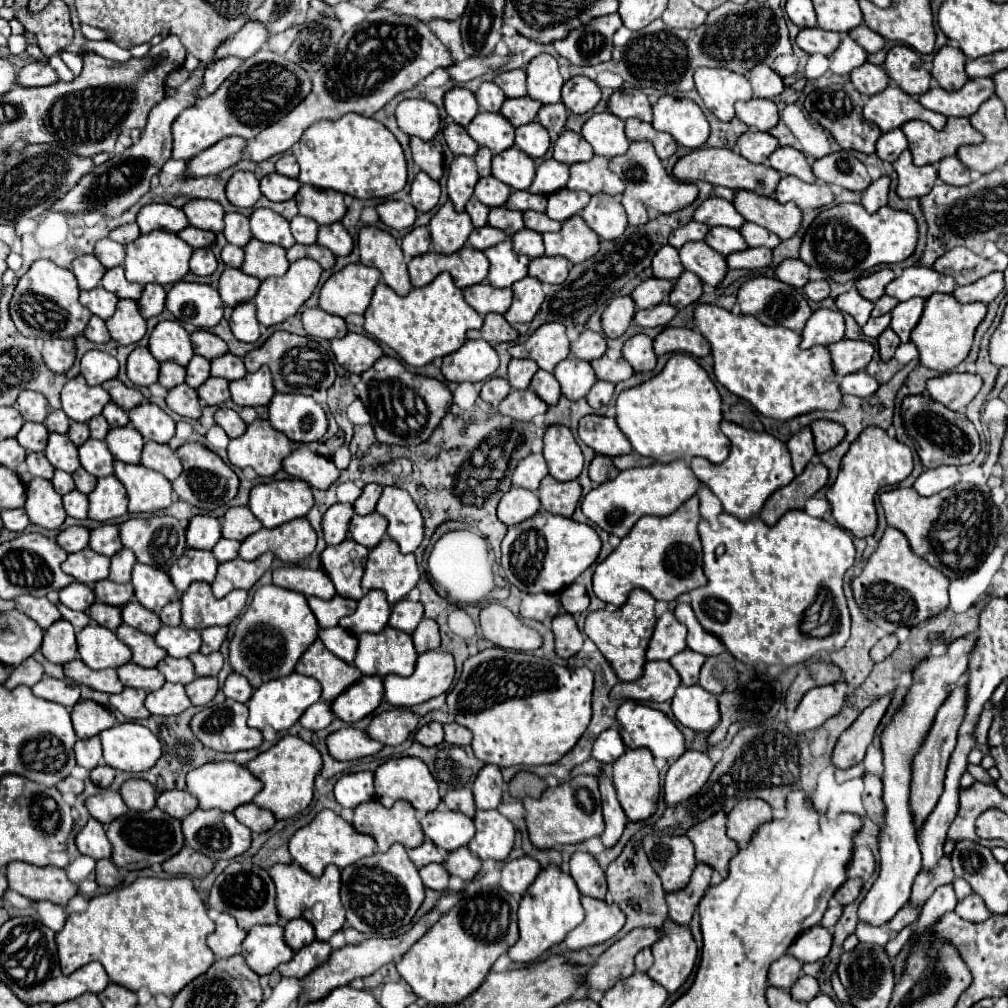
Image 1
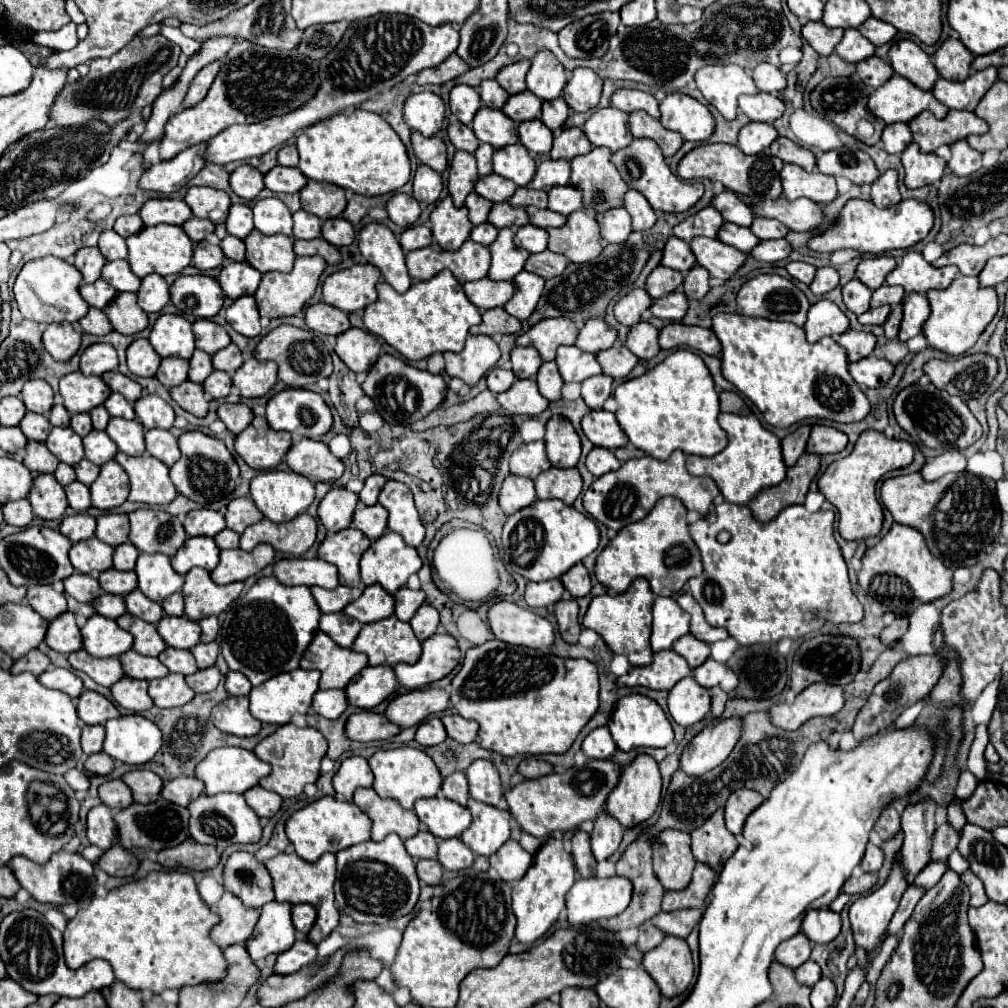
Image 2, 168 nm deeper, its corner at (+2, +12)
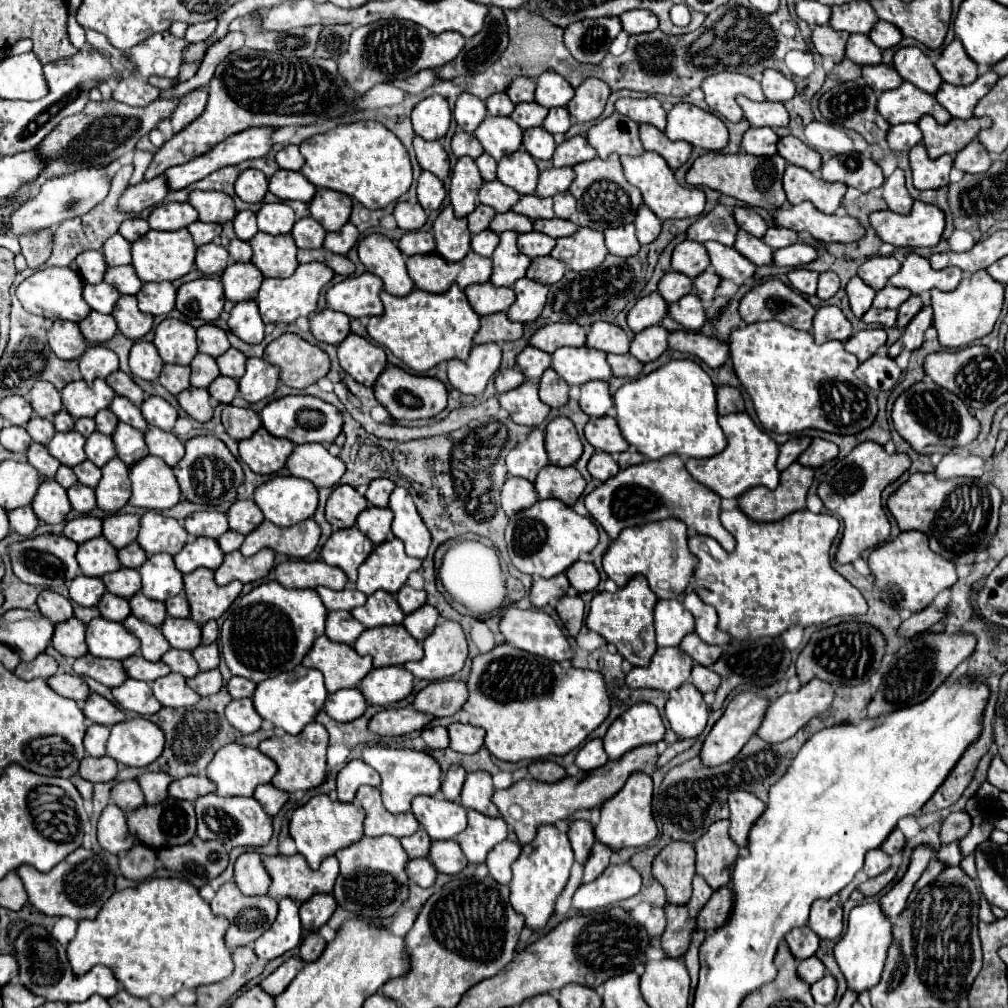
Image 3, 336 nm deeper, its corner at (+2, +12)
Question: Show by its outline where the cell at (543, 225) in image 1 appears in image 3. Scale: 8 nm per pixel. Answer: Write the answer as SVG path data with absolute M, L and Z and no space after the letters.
M552 218L552 220L540 220L534 222L534 230L536 232L544 232L552 238L564 238L564 236L572 236L576 234L578 226L572 220L560 220L560 218Z

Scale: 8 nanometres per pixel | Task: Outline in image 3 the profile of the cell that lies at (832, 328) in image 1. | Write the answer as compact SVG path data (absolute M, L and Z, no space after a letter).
M824 306L816 312L812 336L816 344L824 344L828 340L846 342L852 336L852 324L846 320L838 306Z

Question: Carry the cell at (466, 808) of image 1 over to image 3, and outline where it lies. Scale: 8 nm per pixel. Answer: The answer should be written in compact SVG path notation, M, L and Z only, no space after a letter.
M452 764L444 776L444 782L442 782L442 796L446 800L458 802L464 778L466 778L466 770L460 764Z

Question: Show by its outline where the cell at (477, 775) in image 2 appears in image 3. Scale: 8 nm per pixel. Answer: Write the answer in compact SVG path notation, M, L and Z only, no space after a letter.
M472 772L466 776L460 800L466 808L478 810L490 818L498 818L498 808L492 804L492 776L488 772Z

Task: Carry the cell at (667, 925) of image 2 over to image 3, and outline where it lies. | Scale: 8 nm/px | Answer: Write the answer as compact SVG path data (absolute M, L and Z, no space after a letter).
M724 886L720 890L716 890L712 894L712 898L708 900L708 904L700 910L698 914L698 928L700 930L714 930L726 924L730 912L732 912L732 904L734 904L734 892L732 888Z

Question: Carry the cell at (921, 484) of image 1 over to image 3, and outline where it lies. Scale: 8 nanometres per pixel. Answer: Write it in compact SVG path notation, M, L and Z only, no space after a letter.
M946 454L942 462L936 466L934 474L938 478L958 478L958 476L968 476L968 478L982 478L982 466L984 460L978 456L958 456L958 454Z

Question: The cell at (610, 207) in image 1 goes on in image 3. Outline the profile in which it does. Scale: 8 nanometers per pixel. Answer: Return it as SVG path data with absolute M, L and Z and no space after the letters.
M634 224L612 228L612 230L606 230L604 234L606 234L606 248L610 254L616 254L620 258L630 258L638 254L640 244L636 240Z

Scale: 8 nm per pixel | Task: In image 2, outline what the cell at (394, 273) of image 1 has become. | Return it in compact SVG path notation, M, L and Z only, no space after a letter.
M370 222L358 234L358 246L366 262L380 268L382 278L398 292L412 286L408 268L404 264L404 250L398 246L392 230L386 224Z

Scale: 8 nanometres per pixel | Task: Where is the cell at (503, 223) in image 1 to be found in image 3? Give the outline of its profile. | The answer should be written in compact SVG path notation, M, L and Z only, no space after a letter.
M510 210L504 214L496 214L494 220L490 222L490 230L496 234L502 234L506 230L512 230L516 234L524 234L524 232L532 232L532 220Z

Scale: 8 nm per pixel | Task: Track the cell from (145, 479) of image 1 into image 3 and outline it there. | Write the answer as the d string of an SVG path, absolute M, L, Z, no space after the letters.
M146 456L130 466L130 504L146 510L168 510L180 502L180 488L172 468L158 456Z

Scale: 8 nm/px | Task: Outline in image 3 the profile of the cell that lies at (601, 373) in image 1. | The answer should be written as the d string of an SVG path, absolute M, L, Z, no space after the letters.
M608 354L608 364L614 372L614 376L622 378L636 378L642 372L642 362L638 362L632 354Z

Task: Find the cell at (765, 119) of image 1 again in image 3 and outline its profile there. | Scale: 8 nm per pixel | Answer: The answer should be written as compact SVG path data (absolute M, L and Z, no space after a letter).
M738 98L746 120L750 122L750 126L770 126L770 128L780 128L780 126L788 126L790 118L788 112L784 108L784 104L778 102L752 102L748 98Z

